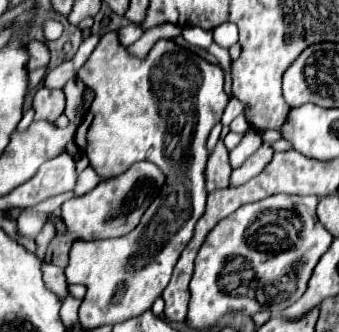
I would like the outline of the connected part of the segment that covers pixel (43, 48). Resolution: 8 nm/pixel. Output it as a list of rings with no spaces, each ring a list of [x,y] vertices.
[[[31,39],[27,41],[27,55],[29,55],[29,61],[27,61],[27,71],[33,71],[33,69],[39,69],[39,67],[47,67],[49,65],[49,59],[51,59],[51,53],[49,53],[49,47],[45,41],[37,41],[37,39]]]

